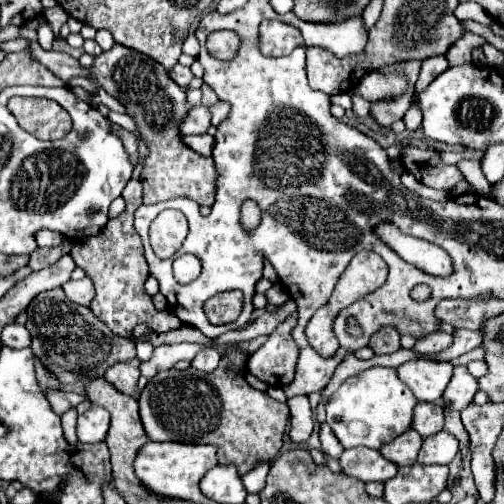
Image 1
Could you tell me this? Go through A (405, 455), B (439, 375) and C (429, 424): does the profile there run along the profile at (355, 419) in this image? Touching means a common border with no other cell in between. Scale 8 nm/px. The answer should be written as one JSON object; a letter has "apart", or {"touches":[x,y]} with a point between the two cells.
{"A":{"touches":[395,437]},"B":{"touches":[406,385]},"C":{"touches":[412,414]}}

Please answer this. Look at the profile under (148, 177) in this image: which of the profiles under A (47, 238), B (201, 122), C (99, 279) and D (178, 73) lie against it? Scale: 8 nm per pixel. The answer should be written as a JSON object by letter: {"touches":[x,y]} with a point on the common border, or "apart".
{"A":"apart","B":{"touches":[179,121]},"C":{"touches":[142,191]},"D":{"touches":[174,80]}}

